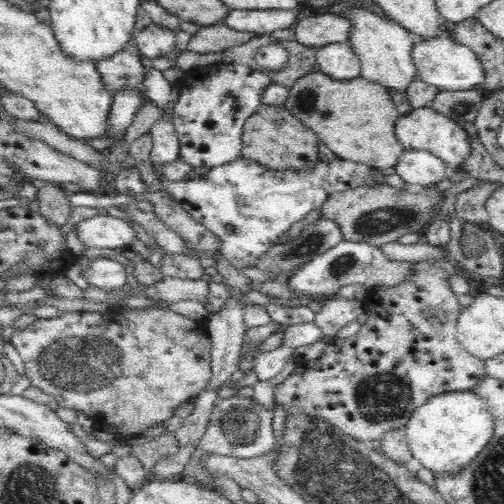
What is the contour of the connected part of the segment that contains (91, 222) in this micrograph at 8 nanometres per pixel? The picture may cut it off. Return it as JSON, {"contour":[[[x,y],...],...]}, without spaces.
{"contour":[[[97,214],[76,224],[77,235],[86,248],[122,248],[136,240],[132,224],[114,216]]]}

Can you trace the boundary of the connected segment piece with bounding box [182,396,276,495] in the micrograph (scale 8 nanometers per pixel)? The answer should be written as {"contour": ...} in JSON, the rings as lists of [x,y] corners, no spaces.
{"contour":[[[242,396],[219,397],[214,404],[214,410],[210,415],[204,436],[185,464],[182,474],[183,479],[196,482],[219,495],[222,494],[222,489],[218,489],[220,486],[216,486],[216,482],[214,482],[214,475],[210,475],[206,471],[206,467],[202,465],[204,464],[202,458],[208,456],[208,454],[220,454],[239,459],[249,459],[266,454],[268,451],[272,451],[276,444],[271,424],[274,424],[274,412],[271,412],[268,408],[263,408],[262,404],[258,404],[258,400],[242,398]]]}

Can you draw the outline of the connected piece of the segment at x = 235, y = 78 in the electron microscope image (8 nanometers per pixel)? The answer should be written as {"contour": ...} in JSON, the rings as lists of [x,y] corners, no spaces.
{"contour":[[[218,62],[185,71],[177,84],[179,95],[173,106],[173,125],[180,143],[178,160],[192,166],[215,167],[241,155],[246,120],[262,104],[262,94],[272,80],[266,70],[236,63]]]}

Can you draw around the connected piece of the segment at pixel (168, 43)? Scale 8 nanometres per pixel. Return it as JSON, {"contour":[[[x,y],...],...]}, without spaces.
{"contour":[[[151,23],[132,36],[138,51],[148,59],[166,57],[176,48],[175,31]]]}

